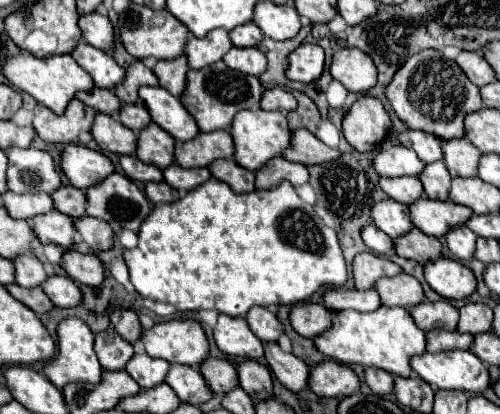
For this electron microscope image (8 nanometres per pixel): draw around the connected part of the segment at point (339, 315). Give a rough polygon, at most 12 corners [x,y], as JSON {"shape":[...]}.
{"shape":[[404,307],[336,311],[314,337],[340,363],[408,377],[426,333]]}

